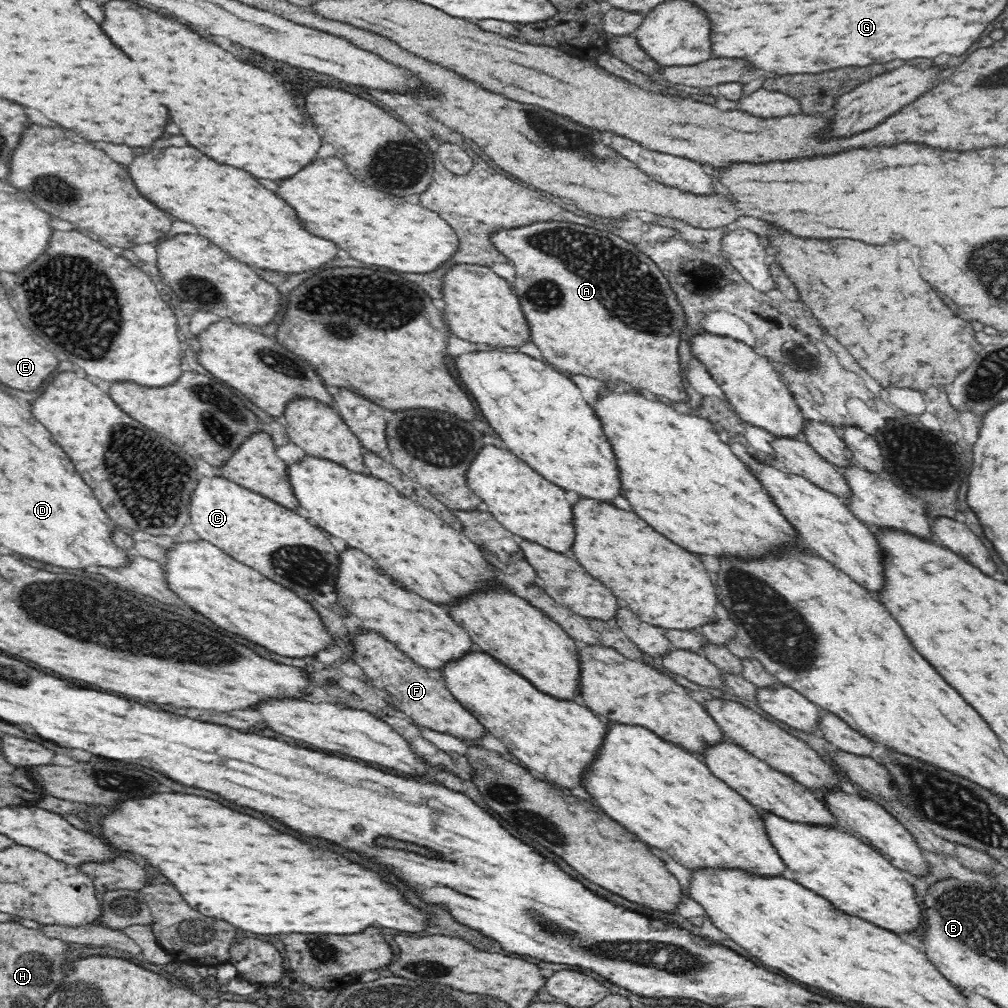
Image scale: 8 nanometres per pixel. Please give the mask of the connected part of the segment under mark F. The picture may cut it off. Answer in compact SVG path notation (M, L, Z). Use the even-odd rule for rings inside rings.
M364 630L354 634L351 644L354 649L353 662L372 679L374 686L385 690L399 710L404 710L404 718L428 730L449 734L463 742L474 742L474 746L486 738L488 729L454 697L441 672L420 667L394 643L375 632Z

